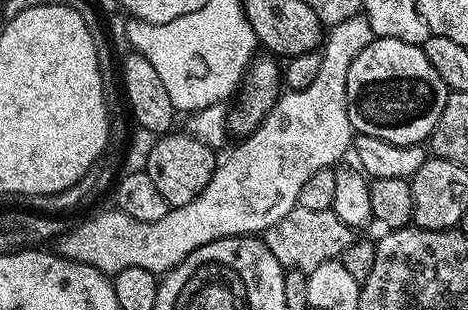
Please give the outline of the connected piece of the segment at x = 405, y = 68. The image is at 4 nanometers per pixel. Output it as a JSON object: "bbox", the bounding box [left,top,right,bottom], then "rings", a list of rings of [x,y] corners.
{"bbox":[348,37,447,145],"rings":[[[375,37],[348,69],[348,121],[357,134],[380,137],[380,141],[392,141],[392,145],[425,144],[434,132],[436,121],[440,121],[447,94],[440,73],[428,65],[421,47]]]}

